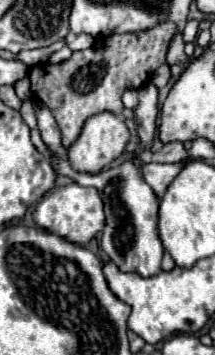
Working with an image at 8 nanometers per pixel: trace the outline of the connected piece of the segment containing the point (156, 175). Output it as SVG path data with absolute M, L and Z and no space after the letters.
M148 163L140 169L142 179L152 187L152 191L156 193L156 199L160 201L166 187L170 185L170 181L174 179L174 175L178 175L178 171L182 169L180 163L172 163L172 165L164 165L164 163Z

